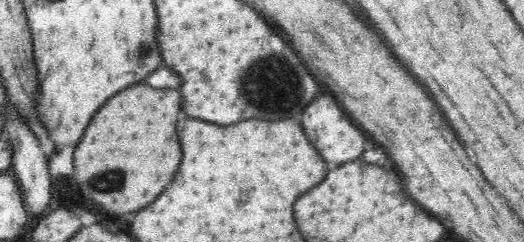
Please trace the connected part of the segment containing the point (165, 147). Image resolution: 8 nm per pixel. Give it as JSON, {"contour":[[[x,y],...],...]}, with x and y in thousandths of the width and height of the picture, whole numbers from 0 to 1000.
{"contour":[[[250,351],[212,401],[177,475],[147,599],[143,715],[135,731],[141,744],[147,731],[151,789],[162,814],[177,814],[181,855],[231,897],[292,839],[311,798],[311,773],[330,748],[349,657],[349,607],[338,558],[345,426],[349,401],[334,368]]]}

